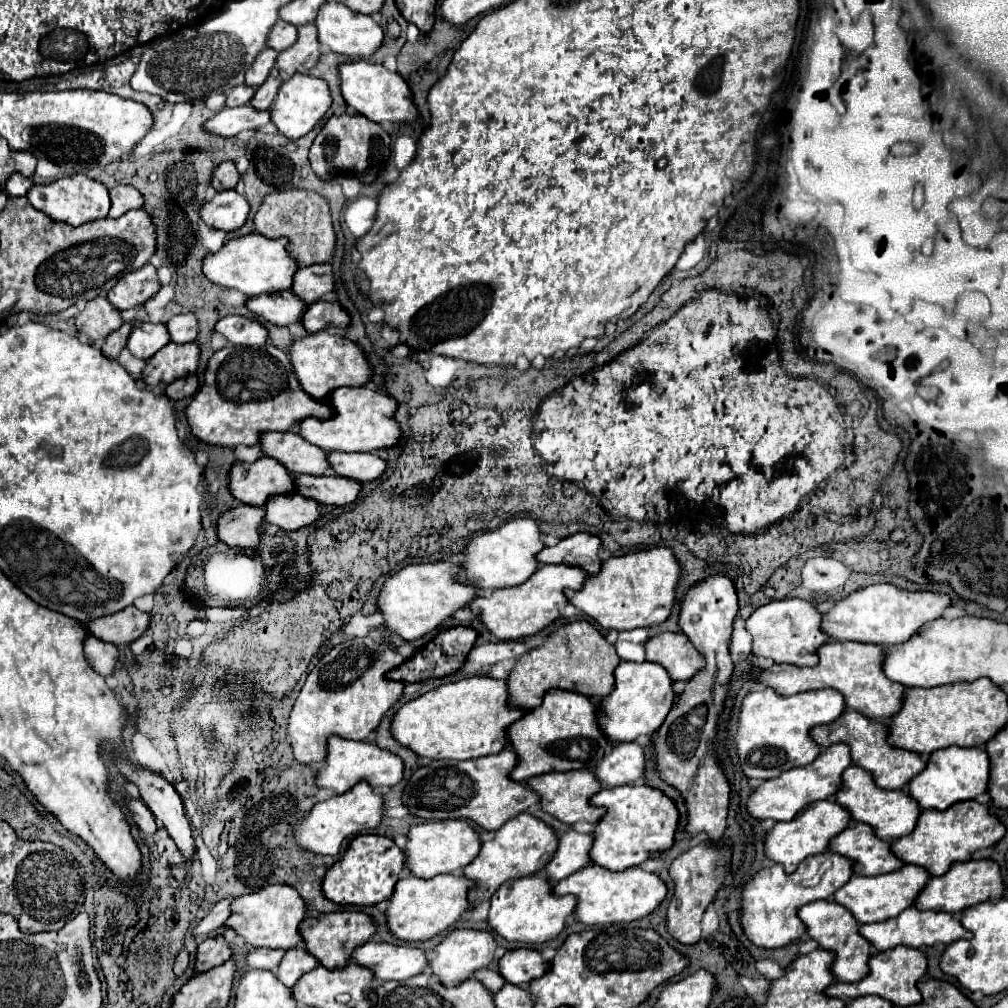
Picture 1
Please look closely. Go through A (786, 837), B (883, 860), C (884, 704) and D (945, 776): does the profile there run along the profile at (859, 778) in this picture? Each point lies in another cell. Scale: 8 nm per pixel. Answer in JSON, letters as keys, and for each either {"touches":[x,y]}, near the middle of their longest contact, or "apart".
{"A":{"touches":[844,808]},"B":{"touches":[872,829]},"C":"apart","D":{"touches":[912,799]}}

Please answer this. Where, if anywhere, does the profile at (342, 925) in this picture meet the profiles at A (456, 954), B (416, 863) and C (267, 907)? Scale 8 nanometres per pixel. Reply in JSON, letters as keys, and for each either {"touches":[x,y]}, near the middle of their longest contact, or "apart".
{"A":"apart","B":"apart","C":{"touches":[298,930]}}

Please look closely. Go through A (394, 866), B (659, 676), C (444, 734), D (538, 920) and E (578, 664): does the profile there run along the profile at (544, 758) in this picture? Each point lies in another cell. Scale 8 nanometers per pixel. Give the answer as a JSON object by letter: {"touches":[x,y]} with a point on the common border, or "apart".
{"A":"apart","B":{"touches":[598,724]},"C":{"touches":[510,725]},"D":"apart","E":{"touches":[560,689]}}

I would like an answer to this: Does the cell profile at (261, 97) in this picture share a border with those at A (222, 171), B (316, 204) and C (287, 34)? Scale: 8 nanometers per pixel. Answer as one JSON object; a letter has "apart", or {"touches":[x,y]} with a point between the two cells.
{"A":"apart","B":"apart","C":"apart"}

